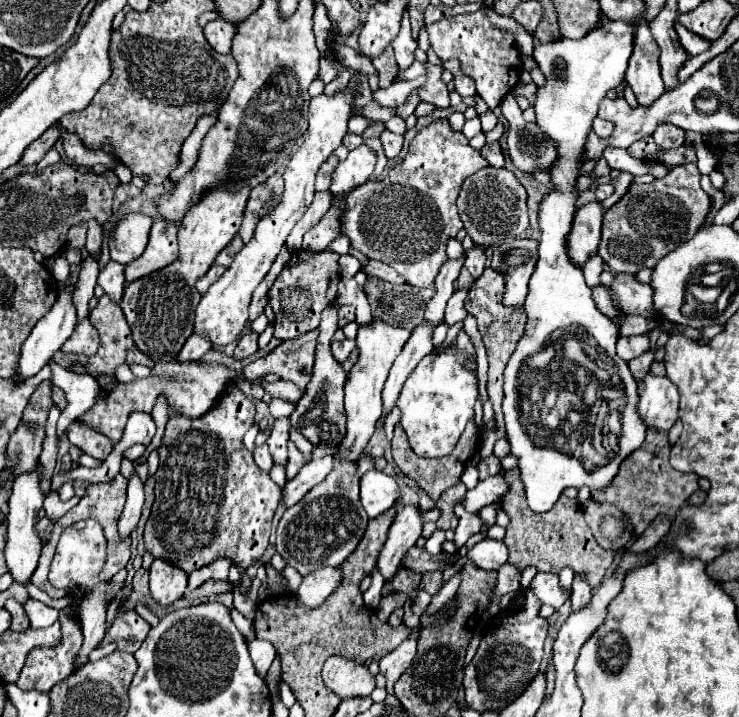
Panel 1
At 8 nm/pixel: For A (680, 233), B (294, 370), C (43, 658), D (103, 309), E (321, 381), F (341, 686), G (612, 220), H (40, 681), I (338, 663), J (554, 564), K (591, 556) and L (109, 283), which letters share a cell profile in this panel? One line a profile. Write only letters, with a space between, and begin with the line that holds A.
A G
B
C H
D
E
F I
J K
L

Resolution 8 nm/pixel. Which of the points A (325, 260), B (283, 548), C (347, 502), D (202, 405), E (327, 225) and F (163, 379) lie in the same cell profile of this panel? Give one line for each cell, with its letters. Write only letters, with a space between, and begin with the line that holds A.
A
B C
D F
E

